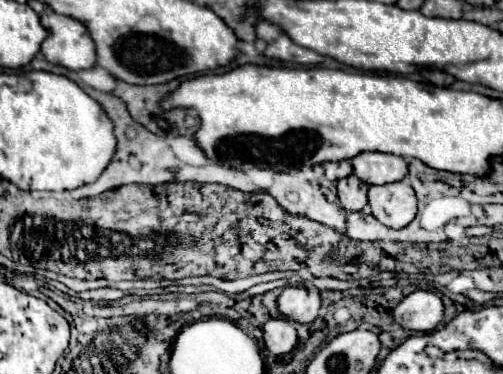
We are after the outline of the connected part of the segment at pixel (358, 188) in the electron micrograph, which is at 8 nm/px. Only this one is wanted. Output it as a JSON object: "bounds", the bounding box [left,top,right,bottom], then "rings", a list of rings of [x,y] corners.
{"bounds":[338,175,368,211],"rings":[[[350,175],[346,179],[338,181],[338,197],[346,211],[362,211],[362,207],[368,203],[368,185],[360,181],[356,175]]]}

